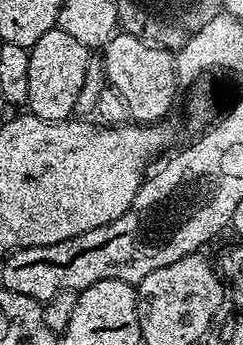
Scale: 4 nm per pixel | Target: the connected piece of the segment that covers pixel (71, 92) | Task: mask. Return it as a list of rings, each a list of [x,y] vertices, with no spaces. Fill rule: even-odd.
[[[57,29],[44,33],[44,37],[40,37],[40,41],[29,48],[29,52],[28,97],[25,101],[29,114],[53,123],[70,119],[74,115],[80,85],[84,85],[84,69],[88,69],[91,52],[80,45],[76,37],[68,37],[68,33]]]

